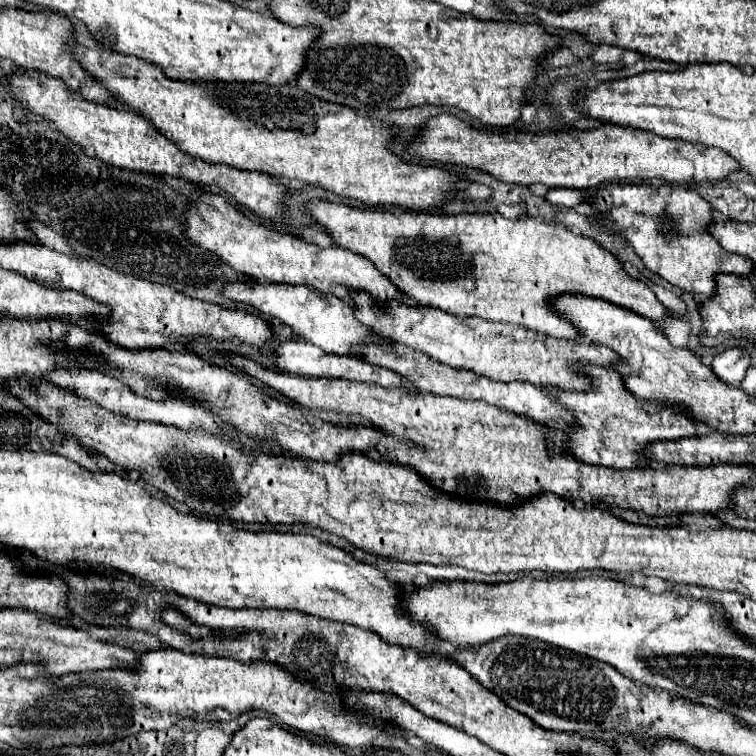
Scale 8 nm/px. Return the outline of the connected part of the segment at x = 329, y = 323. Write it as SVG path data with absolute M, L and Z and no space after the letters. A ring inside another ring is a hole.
M250 279L250 281L230 281L228 285L224 285L224 289L220 289L220 293L226 299L254 307L264 315L278 317L298 337L314 343L326 353L360 357L356 353L356 345L370 343L370 341L380 343L378 335L374 335L370 329L360 325L360 321L356 321L354 311L348 303L340 301L334 295L320 295L314 289L308 289L306 285L270 285L270 283L260 283Z

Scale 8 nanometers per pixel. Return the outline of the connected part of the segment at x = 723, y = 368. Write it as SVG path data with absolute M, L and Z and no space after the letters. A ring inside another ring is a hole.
M726 349L724 353L714 357L710 367L720 381L738 387L744 379L746 369L750 367L750 359L740 349Z

